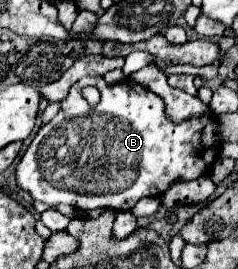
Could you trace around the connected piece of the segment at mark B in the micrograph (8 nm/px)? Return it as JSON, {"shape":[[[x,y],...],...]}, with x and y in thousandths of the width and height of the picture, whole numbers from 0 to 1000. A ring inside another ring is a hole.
{"shape":[[[357,283],[324,297],[290,357],[256,379],[231,439],[172,468],[113,565],[71,610],[71,677],[113,706],[139,743],[223,758],[290,758],[307,773],[466,773],[550,781],[609,729],[676,729],[735,669],[819,669],[845,647],[887,639],[929,565],[929,520],[912,506],[912,439],[853,424],[803,431],[752,461],[718,454],[693,424],[685,372],[626,327],[525,290],[492,312],[450,312],[433,290]],[[399,320],[424,342],[424,379],[382,401],[340,357],[340,327]]]}

